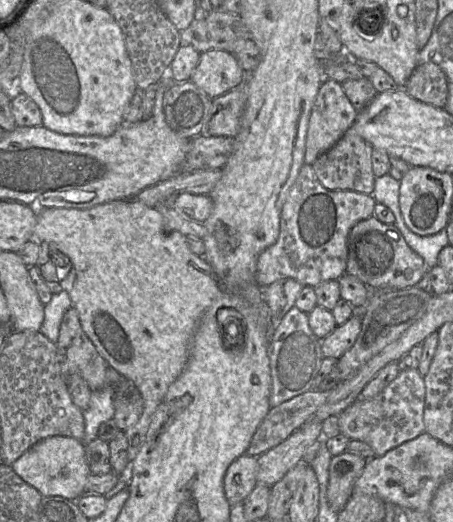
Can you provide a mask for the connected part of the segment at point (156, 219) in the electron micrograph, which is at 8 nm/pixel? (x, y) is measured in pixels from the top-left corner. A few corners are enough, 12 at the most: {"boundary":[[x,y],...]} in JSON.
{"boundary":[[134,198],[38,209],[84,332],[132,380],[131,463],[222,288]]}

